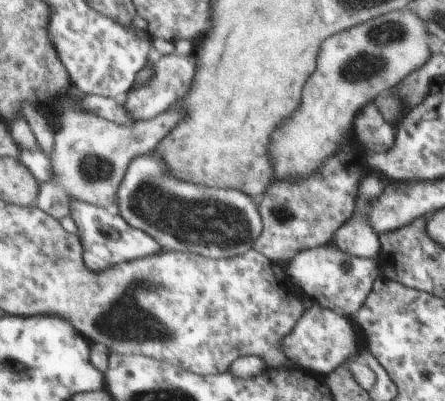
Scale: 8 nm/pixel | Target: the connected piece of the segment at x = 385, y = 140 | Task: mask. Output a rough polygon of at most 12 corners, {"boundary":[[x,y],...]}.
{"boundary":[[374,103],[358,109],[357,139],[373,151],[392,149],[396,129]]}

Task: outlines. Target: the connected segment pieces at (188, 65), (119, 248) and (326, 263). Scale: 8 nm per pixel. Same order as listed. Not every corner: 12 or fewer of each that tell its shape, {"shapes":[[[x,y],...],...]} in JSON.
{"shapes":[[[194,58],[154,59],[150,82],[121,99],[135,122],[153,120],[190,92]],[[74,201],[93,271],[166,251],[117,210]],[[322,245],[286,275],[327,309],[354,317],[380,263]]]}

